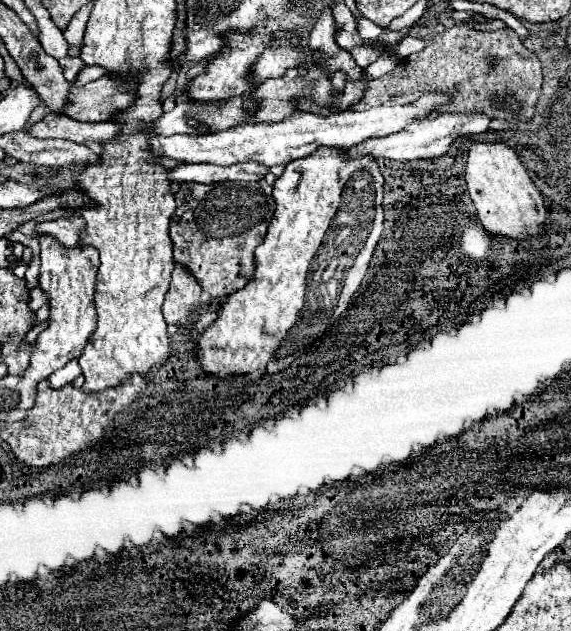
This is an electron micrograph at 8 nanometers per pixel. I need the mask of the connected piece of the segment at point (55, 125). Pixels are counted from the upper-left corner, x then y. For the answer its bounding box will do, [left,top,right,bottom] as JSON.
[30,115,118,143]

